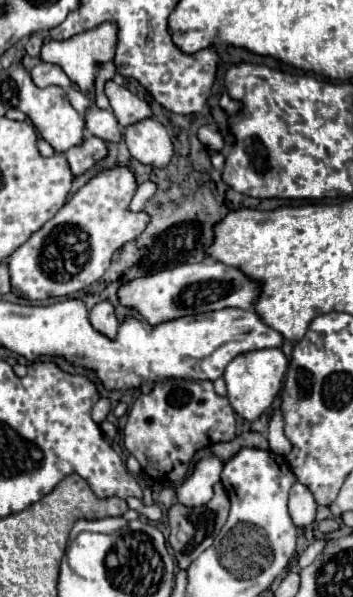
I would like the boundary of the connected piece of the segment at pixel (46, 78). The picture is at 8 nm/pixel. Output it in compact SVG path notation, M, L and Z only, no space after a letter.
M47 62L37 64L31 70L31 80L39 88L47 88L47 86L61 86L63 90L69 90L71 88L71 80L67 78L67 74L59 66L47 64Z

